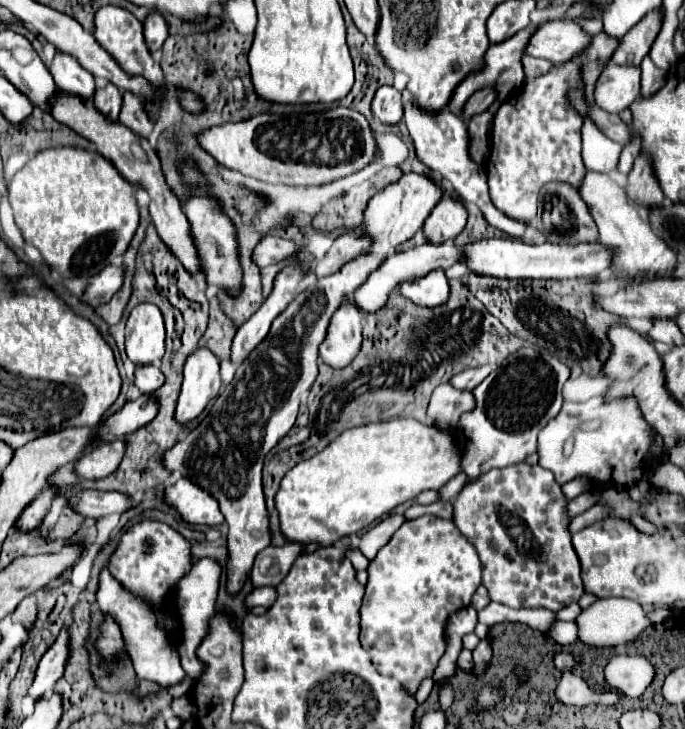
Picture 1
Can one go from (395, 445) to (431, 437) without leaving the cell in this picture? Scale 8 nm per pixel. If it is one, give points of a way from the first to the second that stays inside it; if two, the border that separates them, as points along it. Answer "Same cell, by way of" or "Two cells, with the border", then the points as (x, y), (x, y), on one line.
Same cell, by way of (415, 453)

